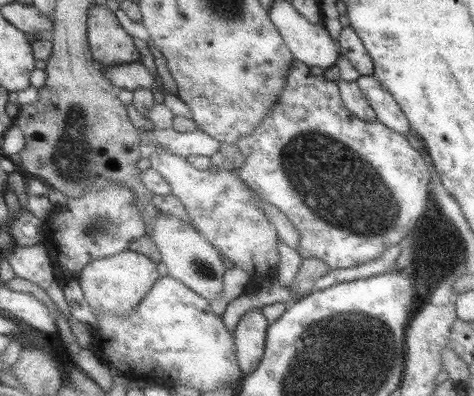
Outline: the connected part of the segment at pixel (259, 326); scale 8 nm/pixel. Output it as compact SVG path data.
M258 309L244 313L234 328L232 333L236 347L236 360L242 374L250 374L263 358L268 326L265 317Z

